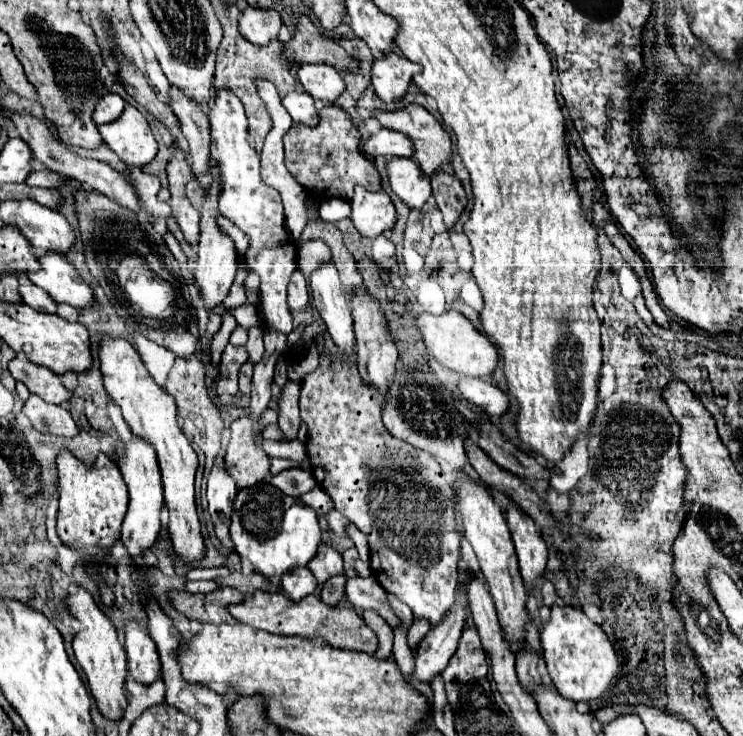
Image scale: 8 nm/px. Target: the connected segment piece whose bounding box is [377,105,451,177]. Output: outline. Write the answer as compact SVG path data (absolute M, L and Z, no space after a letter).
M409 105L403 111L391 111L391 113L377 113L377 121L393 131L401 131L407 137L411 137L413 145L415 145L415 161L423 167L425 175L435 175L437 171L447 169L447 165L451 163L451 137L449 133L441 127L441 123L421 105Z

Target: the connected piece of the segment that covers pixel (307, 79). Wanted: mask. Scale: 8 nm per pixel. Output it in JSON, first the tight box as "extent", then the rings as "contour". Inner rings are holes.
{"extent":[297,65,345,103],"contour":[[[303,65],[297,71],[297,79],[313,99],[333,103],[345,91],[341,73],[331,65]]]}

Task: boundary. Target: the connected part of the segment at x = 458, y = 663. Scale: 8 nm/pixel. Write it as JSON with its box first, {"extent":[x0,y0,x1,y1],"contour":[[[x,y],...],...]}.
{"extent":[441,629,487,705],"contour":[[[467,629],[461,635],[459,647],[455,655],[451,657],[447,669],[441,673],[445,681],[447,699],[455,705],[461,685],[465,685],[471,679],[485,677],[485,675],[487,675],[487,659],[485,659],[485,651],[481,647],[479,635],[475,629]]]}

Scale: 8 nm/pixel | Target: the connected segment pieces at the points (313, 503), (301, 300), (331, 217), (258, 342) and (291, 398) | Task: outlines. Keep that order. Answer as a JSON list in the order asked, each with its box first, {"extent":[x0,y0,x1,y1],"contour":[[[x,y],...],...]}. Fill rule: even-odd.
[{"extent":[301,487,335,515],"contour":[[[313,487],[309,493],[305,493],[305,495],[301,495],[301,501],[305,503],[305,505],[309,505],[309,507],[313,507],[319,515],[327,515],[335,505],[333,505],[333,499],[321,489],[321,487]]]},{"extent":[287,269,307,311],"contour":[[[299,269],[293,273],[287,291],[289,291],[289,297],[287,297],[289,307],[301,311],[307,305],[307,281]]]},{"extent":[319,199,351,223],"contour":[[[325,199],[319,207],[319,213],[321,213],[321,219],[337,223],[349,217],[351,207],[349,207],[349,201],[343,201],[343,199]]]},{"extent":[245,327,263,363],"contour":[[[251,327],[249,329],[249,339],[247,339],[247,345],[245,349],[249,351],[249,357],[253,359],[253,363],[257,363],[261,357],[263,357],[263,333],[259,327]]]},{"extent":[279,381,301,441],"contour":[[[287,381],[281,395],[279,395],[279,429],[283,435],[293,441],[297,439],[297,429],[301,425],[299,417],[299,383]]]}]

